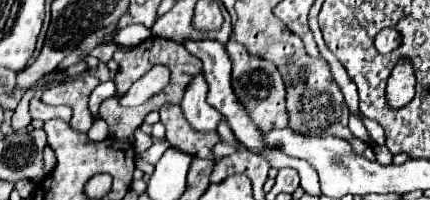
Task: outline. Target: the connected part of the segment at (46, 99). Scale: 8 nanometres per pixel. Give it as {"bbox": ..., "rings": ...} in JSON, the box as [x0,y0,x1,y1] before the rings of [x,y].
{"bbox":[40,72,100,134],"rings":[[[84,72],[82,76],[74,80],[62,80],[60,86],[46,86],[40,100],[50,106],[56,106],[56,104],[70,106],[72,108],[70,125],[74,130],[80,130],[86,134],[92,126],[92,116],[88,110],[88,96],[98,84],[100,80],[94,74]]]}

